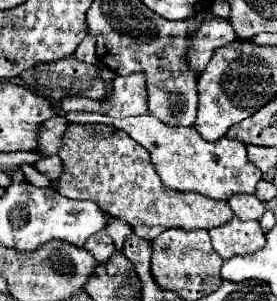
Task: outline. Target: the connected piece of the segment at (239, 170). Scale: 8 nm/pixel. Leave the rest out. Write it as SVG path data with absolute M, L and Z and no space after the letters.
M72 111L67 113L65 118L70 123L111 124L117 129L123 129L149 151L151 163L157 175L161 177L161 181L165 183L165 187L177 189L181 193L195 191L209 199L227 201L231 195L237 193L253 193L255 185L261 181L261 171L247 159L247 151L241 141L231 141L227 137L221 137L219 141L209 143L199 137L195 127L169 127L149 113L120 119L97 112Z

